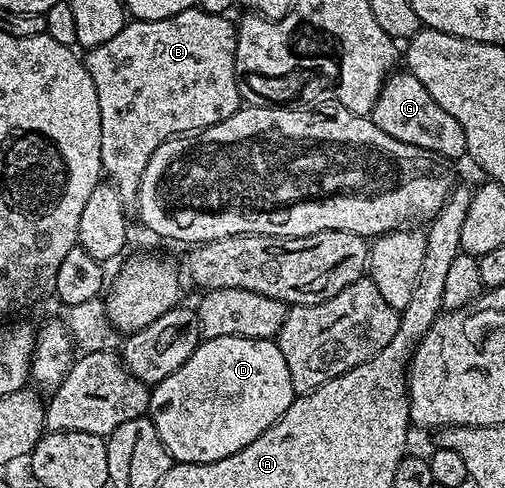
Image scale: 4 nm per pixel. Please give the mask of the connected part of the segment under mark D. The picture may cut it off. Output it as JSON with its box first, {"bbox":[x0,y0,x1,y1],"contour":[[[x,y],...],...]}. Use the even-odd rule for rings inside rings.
{"bbox":[148,337,296,463],"contour":[[[212,337],[202,339],[192,357],[176,373],[153,384],[148,417],[156,425],[156,433],[160,433],[160,441],[164,441],[174,463],[211,463],[240,453],[244,445],[252,445],[260,433],[280,421],[294,398],[296,392],[292,373],[288,373],[288,361],[284,361],[284,353],[280,353],[274,339]]]}

